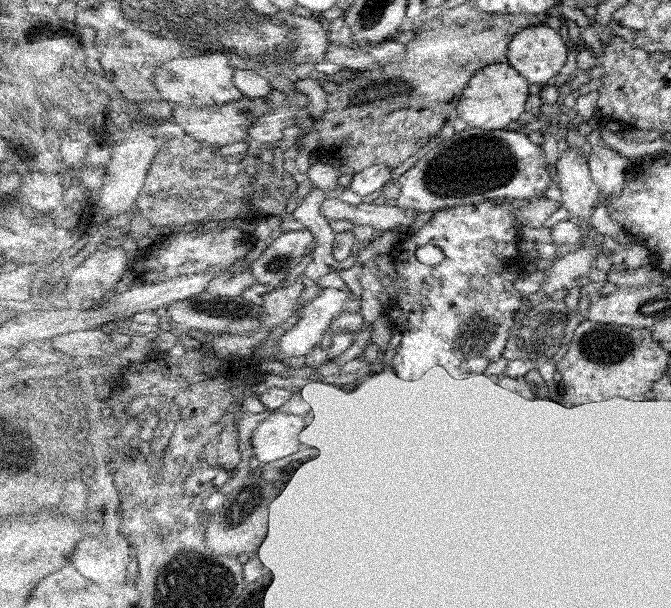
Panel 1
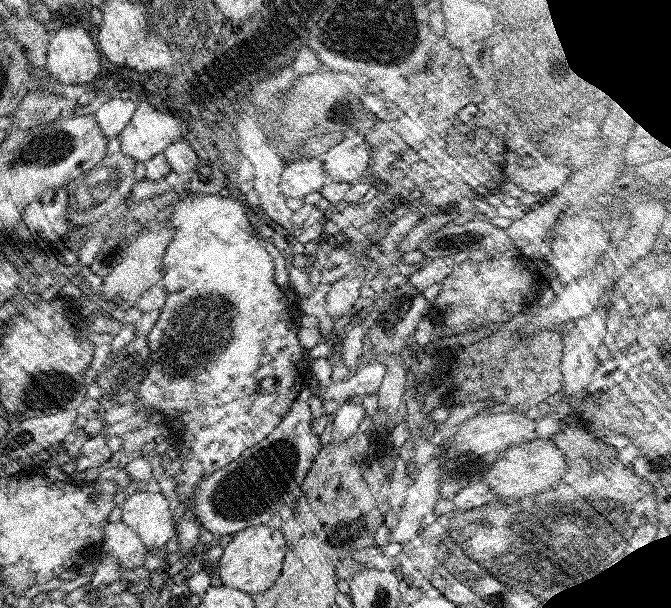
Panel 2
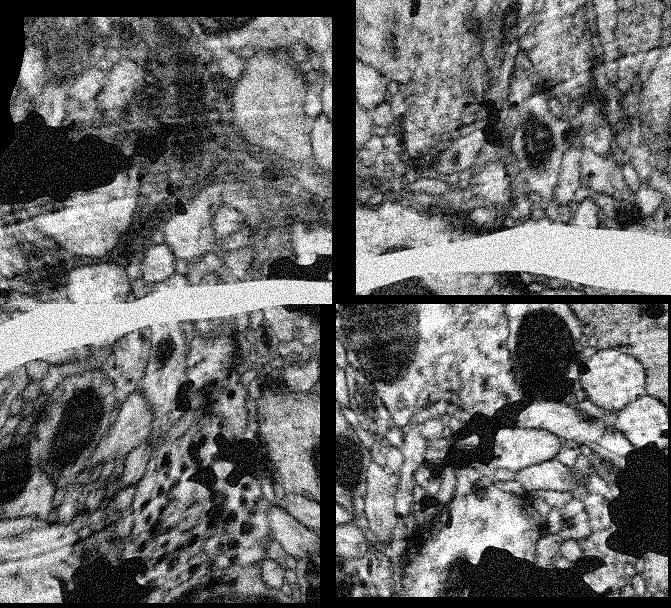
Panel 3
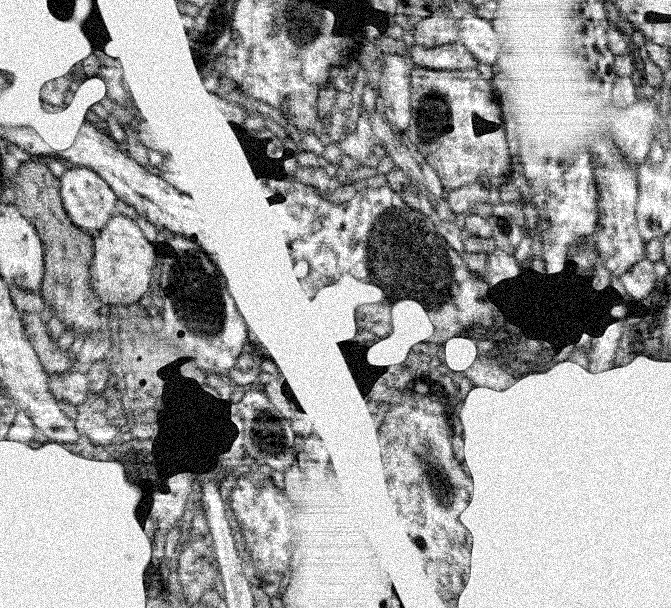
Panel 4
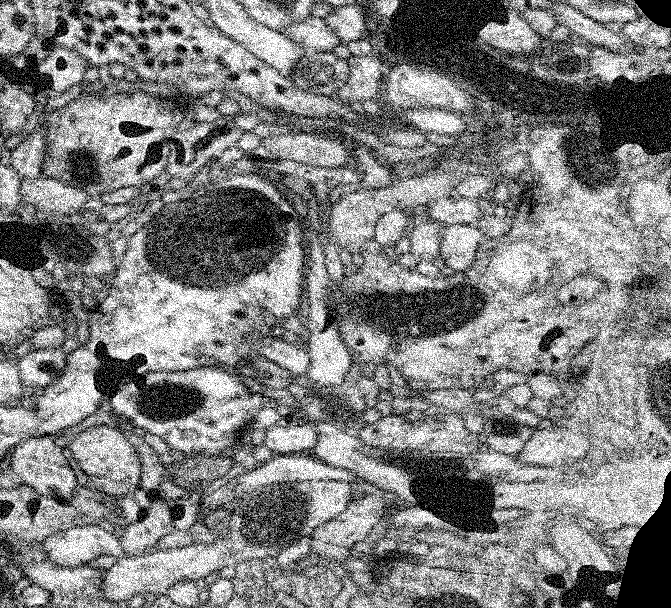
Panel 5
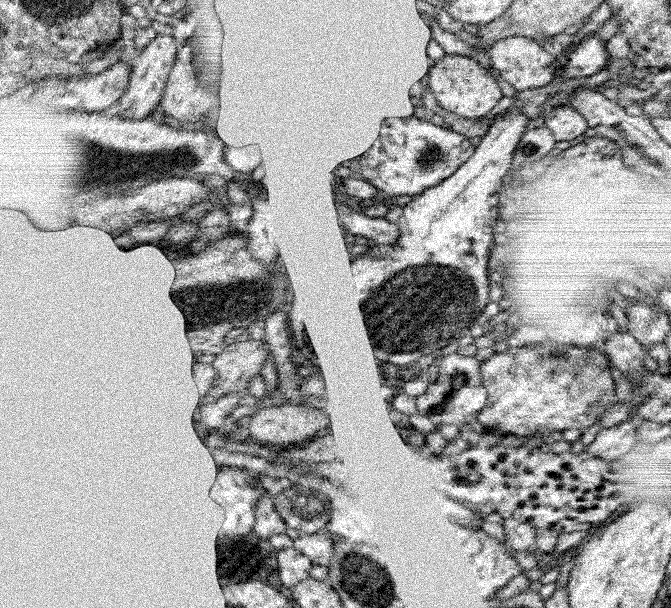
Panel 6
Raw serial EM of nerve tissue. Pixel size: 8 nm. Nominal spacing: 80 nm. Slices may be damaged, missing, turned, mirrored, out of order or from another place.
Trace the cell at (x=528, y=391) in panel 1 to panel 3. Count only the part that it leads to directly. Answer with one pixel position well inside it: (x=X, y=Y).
(x=279, y=314)

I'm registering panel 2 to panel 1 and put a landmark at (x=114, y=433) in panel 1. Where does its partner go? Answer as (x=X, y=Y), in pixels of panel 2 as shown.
(x=490, y=117)

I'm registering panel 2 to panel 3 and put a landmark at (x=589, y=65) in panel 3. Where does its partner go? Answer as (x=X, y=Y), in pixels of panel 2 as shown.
(x=467, y=342)

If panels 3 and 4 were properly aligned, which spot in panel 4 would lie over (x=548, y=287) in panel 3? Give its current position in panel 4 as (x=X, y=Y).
(x=236, y=358)

